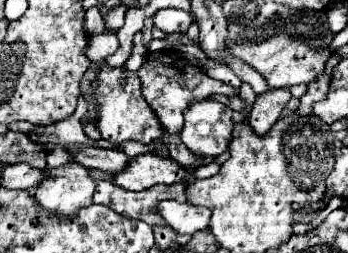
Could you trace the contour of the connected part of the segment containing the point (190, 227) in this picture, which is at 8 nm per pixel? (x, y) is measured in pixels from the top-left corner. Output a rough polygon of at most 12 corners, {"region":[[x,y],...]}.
{"region":[[161,201],[159,213],[183,235],[205,231],[211,211],[191,203]]}

